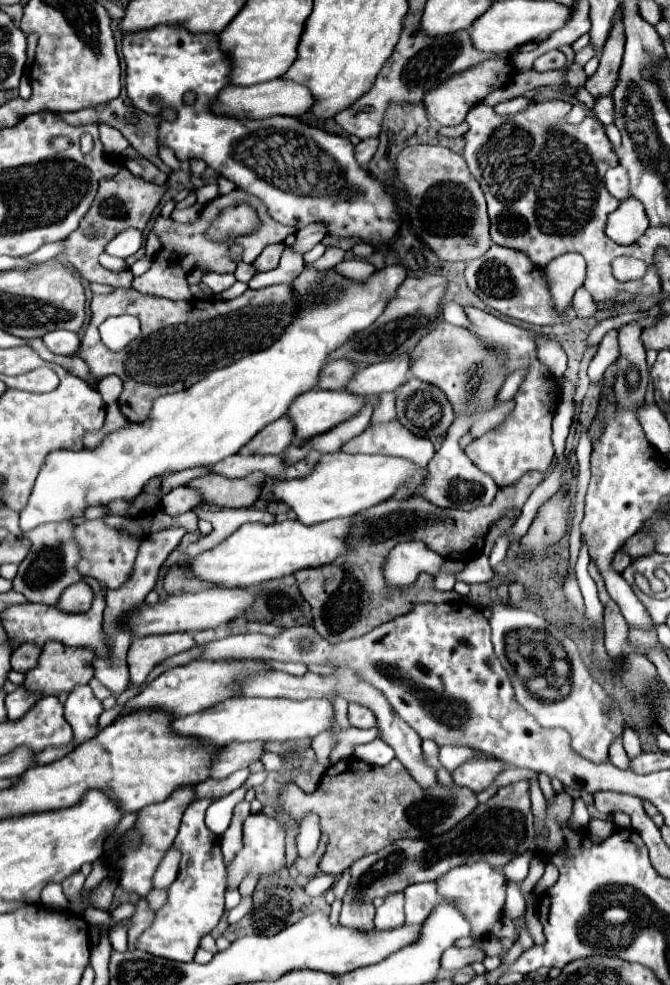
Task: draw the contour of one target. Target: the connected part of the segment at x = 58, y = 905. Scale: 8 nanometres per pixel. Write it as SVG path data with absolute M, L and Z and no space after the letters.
M49 883L41 891L41 903L49 909L67 909L67 899L63 895L61 883Z

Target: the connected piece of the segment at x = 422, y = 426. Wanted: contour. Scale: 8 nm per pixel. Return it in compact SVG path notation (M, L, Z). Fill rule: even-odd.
M411 379L397 391L397 419L419 437L441 437L453 423L453 409L435 385Z

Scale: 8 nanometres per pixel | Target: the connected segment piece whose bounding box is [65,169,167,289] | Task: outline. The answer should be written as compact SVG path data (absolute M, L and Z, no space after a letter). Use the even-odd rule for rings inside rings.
M123 169L117 177L113 179L103 179L99 185L99 193L93 201L91 211L85 215L81 225L65 239L65 257L67 261L81 273L91 283L109 283L113 287L123 287L131 289L133 283L133 273L129 269L125 271L109 271L99 265L99 255L105 251L105 245L115 239L121 231L133 227L133 229L145 229L153 209L161 201L167 185L155 185L151 181L145 181L143 177L135 177L127 169Z

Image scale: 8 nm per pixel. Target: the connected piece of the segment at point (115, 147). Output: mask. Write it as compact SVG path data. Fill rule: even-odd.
M99 125L99 131L101 131L101 143L105 145L105 151L109 155L119 155L121 151L125 151L129 147L129 143L121 135L121 131L117 131L109 125Z

